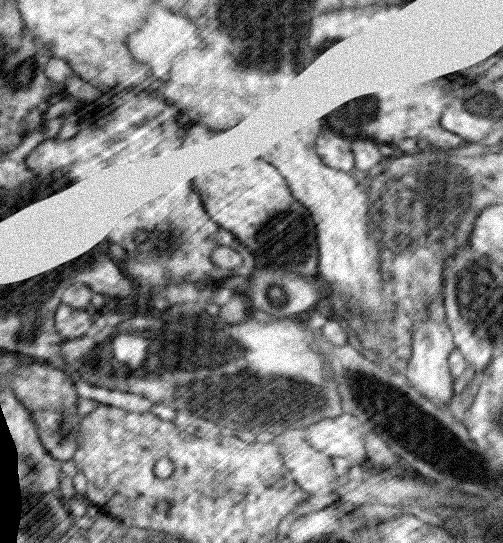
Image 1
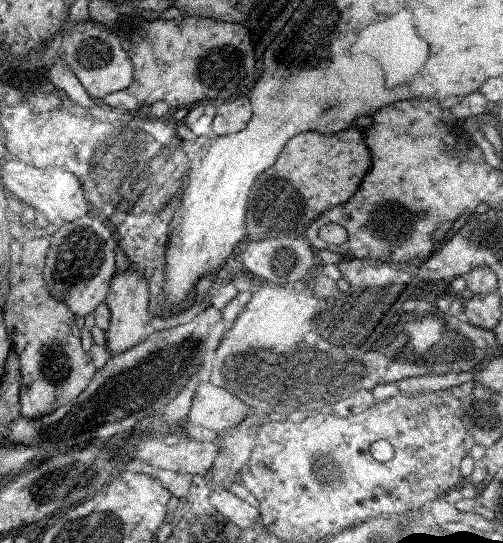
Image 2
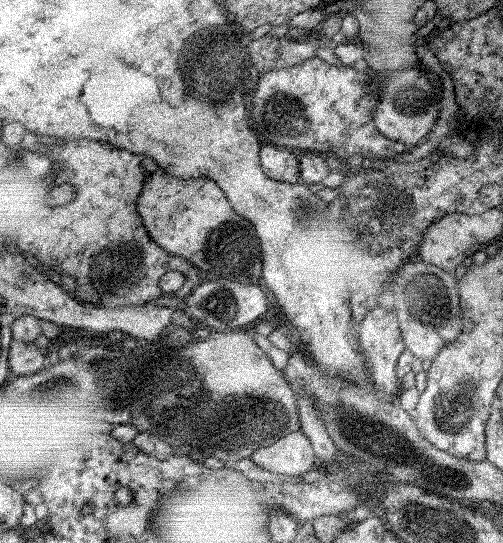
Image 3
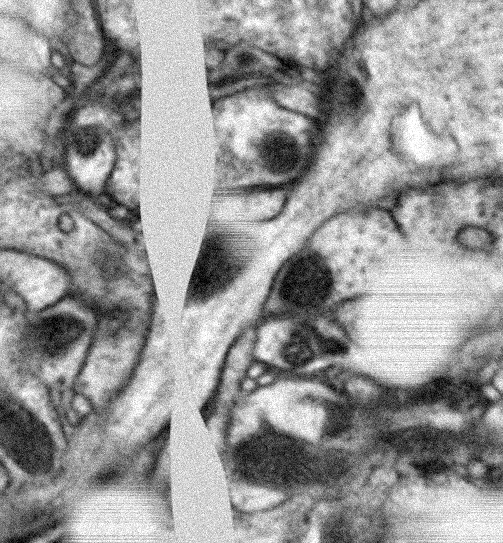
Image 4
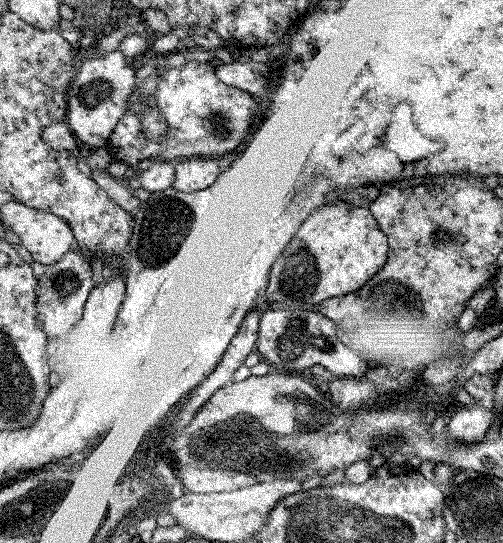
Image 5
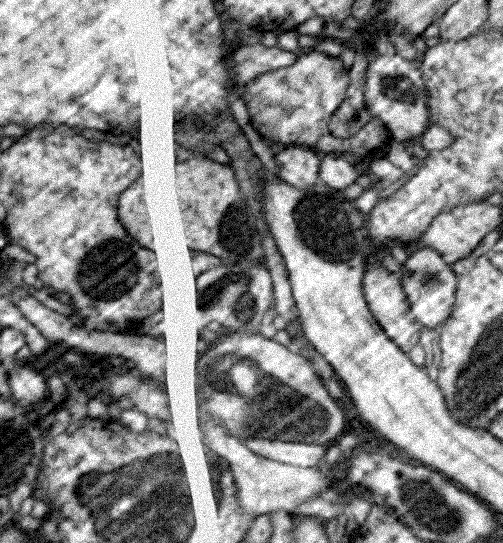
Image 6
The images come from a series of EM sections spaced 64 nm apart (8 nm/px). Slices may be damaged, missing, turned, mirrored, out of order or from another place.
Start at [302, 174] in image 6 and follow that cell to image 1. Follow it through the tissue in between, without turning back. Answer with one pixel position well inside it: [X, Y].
[332, 150]

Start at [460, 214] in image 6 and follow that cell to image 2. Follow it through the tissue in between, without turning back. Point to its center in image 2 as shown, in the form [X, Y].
[56, 194]

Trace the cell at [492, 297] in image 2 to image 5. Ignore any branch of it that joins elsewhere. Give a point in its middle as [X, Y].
[470, 425]

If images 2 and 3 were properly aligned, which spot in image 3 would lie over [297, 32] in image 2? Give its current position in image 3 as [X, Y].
[213, 79]

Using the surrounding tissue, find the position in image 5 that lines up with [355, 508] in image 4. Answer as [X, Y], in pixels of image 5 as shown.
[326, 507]

